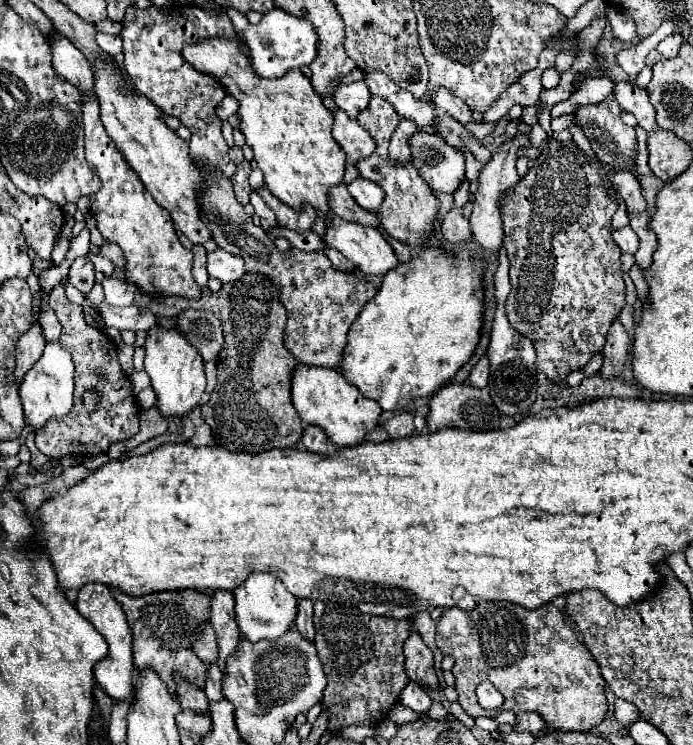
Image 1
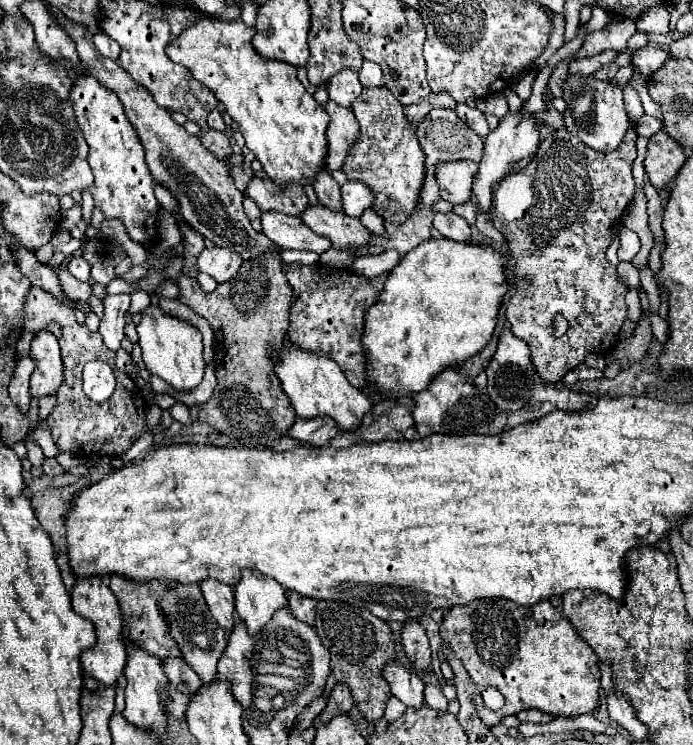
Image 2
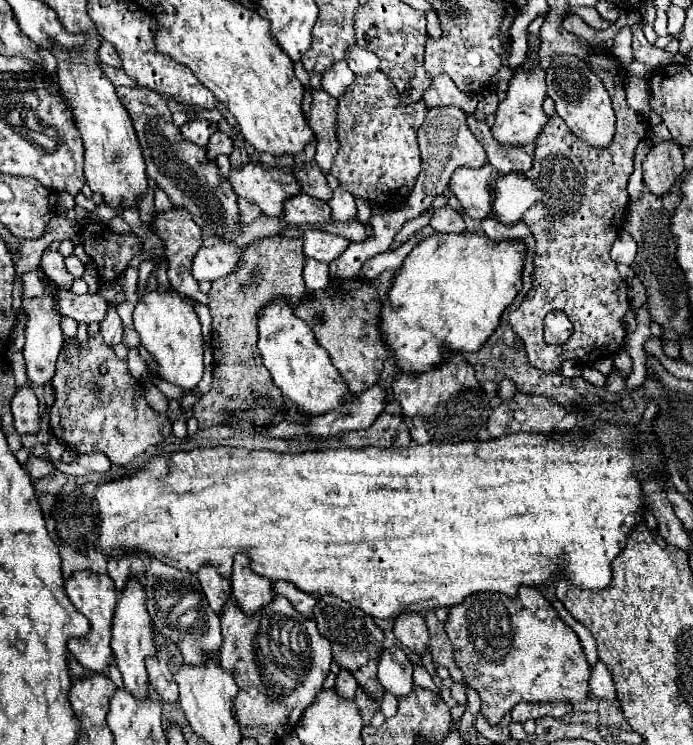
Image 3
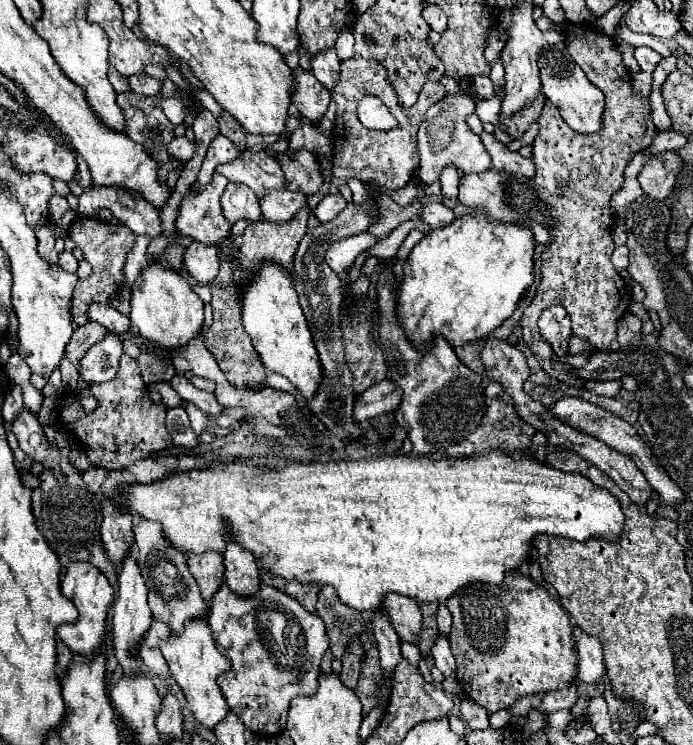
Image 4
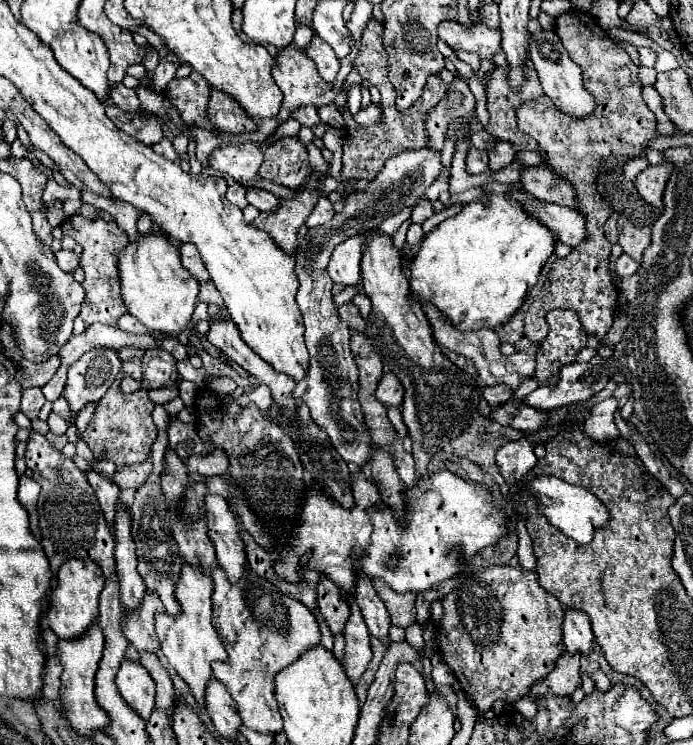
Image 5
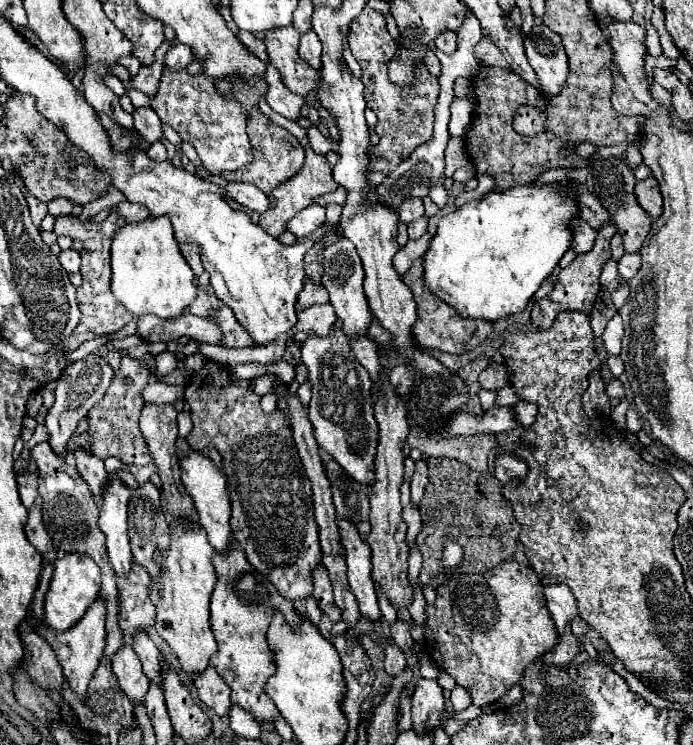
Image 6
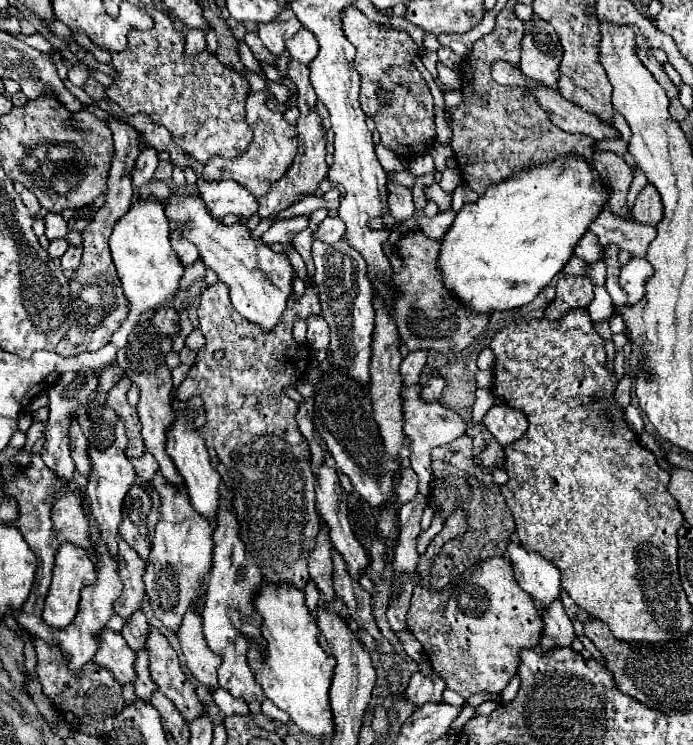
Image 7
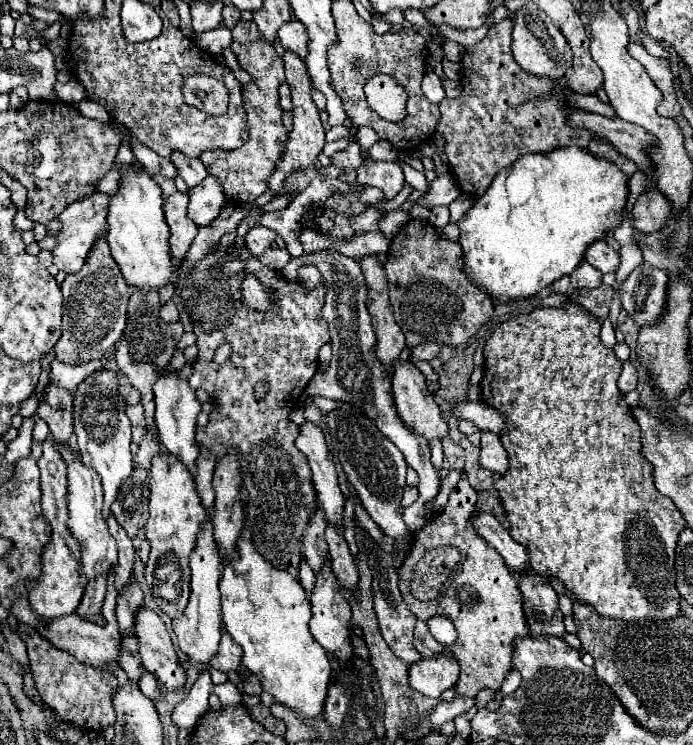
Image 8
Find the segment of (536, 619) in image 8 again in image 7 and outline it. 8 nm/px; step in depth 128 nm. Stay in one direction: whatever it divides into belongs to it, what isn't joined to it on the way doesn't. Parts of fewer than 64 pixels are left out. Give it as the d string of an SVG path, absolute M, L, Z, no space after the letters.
M554 600L542 610L542 636L540 636L540 648L550 650L554 646L570 646L574 636L572 622L568 614L564 612L564 606L560 600Z

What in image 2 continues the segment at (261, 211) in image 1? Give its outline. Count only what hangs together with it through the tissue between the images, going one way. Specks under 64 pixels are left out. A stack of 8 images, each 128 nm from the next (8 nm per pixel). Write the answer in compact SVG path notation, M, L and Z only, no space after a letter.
M264 212L262 214L262 232L278 246L290 250L310 250L316 254L326 252L332 242L324 236L318 236L300 218L284 216L278 212Z

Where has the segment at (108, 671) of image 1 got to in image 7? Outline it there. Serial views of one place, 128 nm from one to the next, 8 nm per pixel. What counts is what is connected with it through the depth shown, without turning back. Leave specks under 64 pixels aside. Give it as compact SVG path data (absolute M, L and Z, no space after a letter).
M70 542L62 544L54 556L54 570L52 570L52 584L50 584L50 590L48 590L48 596L46 596L46 604L44 604L44 610L42 610L42 620L48 624L48 626L54 626L54 628L66 628L76 612L78 612L78 602L80 602L80 590L86 586L86 580L94 582L96 580L96 566L94 562L90 560L88 552L80 546L74 546Z

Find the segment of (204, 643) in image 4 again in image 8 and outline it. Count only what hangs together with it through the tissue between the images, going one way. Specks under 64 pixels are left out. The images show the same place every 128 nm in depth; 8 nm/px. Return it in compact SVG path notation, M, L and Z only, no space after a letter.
M162 452L152 458L150 468L150 502L148 502L148 520L144 524L144 534L150 544L150 560L146 566L146 582L154 604L168 616L182 616L188 598L190 598L190 566L188 554L194 550L194 540L202 520L206 520L204 506L196 492L194 478L190 470L172 456Z

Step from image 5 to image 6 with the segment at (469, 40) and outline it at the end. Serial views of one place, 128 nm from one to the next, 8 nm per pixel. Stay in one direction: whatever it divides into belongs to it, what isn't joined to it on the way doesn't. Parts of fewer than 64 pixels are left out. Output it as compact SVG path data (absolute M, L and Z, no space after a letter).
M444 32L434 42L436 42L438 50L442 50L444 54L452 54L456 50L456 32Z

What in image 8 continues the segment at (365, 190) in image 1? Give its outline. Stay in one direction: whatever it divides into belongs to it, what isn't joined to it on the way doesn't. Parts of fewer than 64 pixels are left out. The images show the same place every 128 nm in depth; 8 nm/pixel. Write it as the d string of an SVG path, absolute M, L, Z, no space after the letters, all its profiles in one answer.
M252 226L252 228L250 228L250 232L244 236L246 250L248 250L250 254L254 254L254 256L260 256L260 254L264 254L264 252L270 248L270 244L274 242L274 238L276 238L276 236L278 236L278 234L270 232L268 228Z

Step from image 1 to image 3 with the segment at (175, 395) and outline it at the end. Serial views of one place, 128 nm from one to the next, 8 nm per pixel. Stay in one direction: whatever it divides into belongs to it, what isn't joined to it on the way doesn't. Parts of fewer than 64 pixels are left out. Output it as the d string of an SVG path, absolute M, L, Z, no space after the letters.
M154 288L146 292L134 306L134 326L142 338L144 348L154 356L158 370L166 382L172 382L184 390L192 390L198 386L204 372L204 348L200 322L192 298L180 296L176 290L160 292L158 288Z

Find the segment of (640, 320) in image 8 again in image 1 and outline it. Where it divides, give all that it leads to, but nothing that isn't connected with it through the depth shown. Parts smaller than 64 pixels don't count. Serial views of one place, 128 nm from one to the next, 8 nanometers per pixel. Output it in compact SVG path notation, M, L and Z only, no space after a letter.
M630 226L614 232L612 238L614 238L614 242L620 246L622 254L626 254L626 252L628 252L628 254L634 254L634 252L638 250L638 236L636 236L636 232L634 232Z

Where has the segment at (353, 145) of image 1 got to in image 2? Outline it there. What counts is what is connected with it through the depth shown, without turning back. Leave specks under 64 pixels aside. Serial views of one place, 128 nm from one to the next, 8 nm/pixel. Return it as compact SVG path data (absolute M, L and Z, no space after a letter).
M332 100L324 104L324 110L330 116L330 124L326 130L328 152L324 158L324 168L332 172L340 168L342 160L346 158L346 152L350 150L350 144L358 138L358 122L354 120L350 108L344 108Z

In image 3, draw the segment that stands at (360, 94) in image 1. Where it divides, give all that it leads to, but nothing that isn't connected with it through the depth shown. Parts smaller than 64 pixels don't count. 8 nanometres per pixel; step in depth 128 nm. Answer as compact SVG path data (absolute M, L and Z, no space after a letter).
M344 60L334 62L326 72L322 72L322 88L330 92L330 96L334 98L338 98L352 82L354 82L354 72L350 72Z

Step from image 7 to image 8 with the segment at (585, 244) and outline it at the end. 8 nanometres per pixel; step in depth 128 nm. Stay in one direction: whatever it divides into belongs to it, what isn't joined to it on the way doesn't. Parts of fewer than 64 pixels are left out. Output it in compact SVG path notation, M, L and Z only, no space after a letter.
M600 240L586 250L586 262L600 272L616 272L620 266L620 254L612 250L604 240Z

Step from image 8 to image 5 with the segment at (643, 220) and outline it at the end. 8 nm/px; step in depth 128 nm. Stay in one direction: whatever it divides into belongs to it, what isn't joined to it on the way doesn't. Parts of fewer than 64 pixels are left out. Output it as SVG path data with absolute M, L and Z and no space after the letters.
M666 162L642 170L642 172L636 176L636 180L634 180L638 194L640 194L648 204L652 204L652 206L656 206L656 208L662 208L662 206L664 206L662 194L664 194L664 186L666 186L668 176L670 176L670 164L666 164Z

